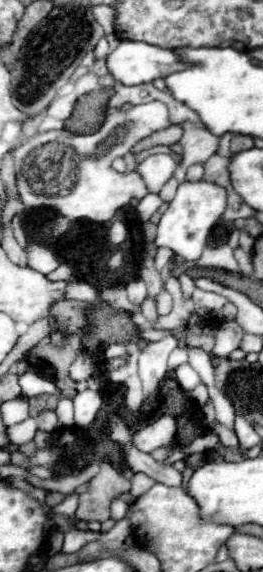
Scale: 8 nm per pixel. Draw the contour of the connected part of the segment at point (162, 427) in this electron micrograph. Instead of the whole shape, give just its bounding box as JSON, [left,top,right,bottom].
[134,414,176,452]

